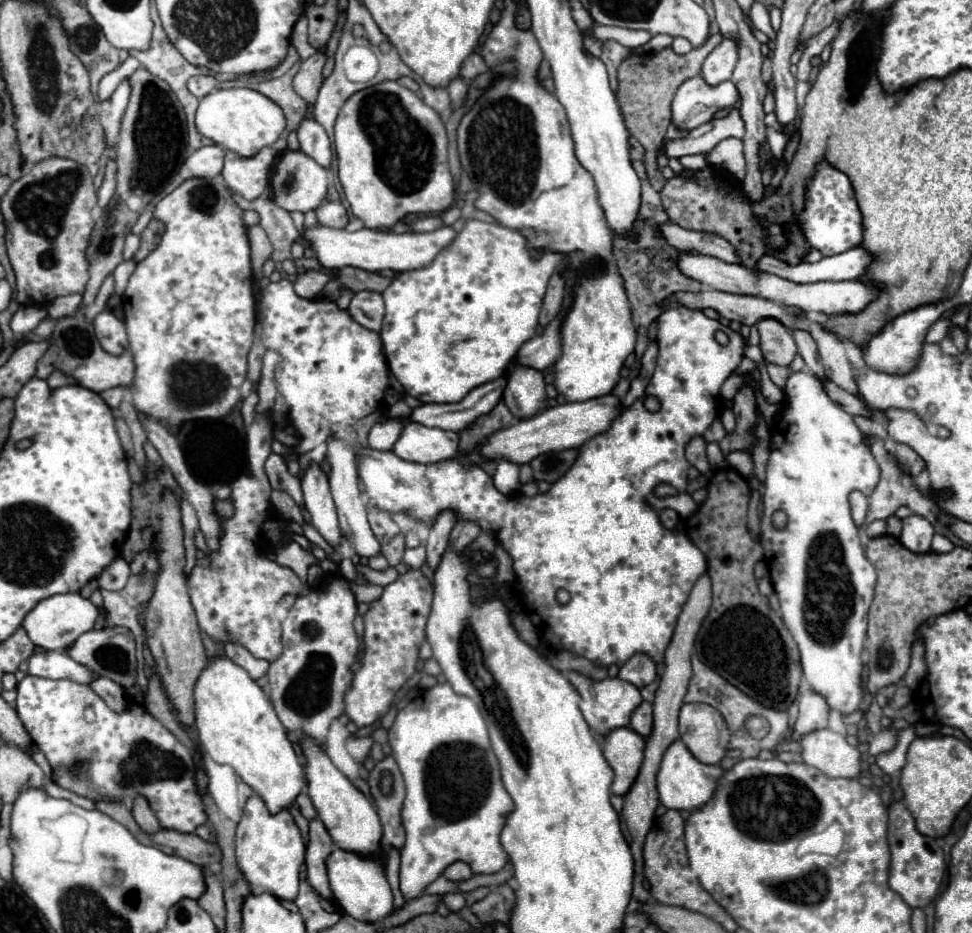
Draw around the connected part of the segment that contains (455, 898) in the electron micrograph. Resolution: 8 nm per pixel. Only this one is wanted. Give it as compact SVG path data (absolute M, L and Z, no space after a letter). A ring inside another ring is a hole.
M447 893L443 895L443 903L451 909L451 911L459 911L465 907L465 899L461 893Z

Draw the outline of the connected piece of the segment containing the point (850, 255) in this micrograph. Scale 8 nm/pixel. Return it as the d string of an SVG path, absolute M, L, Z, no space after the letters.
M853 247L839 255L823 257L819 263L799 263L795 267L773 255L765 255L757 263L757 269L795 283L849 281L849 279L859 279L871 261L873 261L873 255L869 255L861 247Z

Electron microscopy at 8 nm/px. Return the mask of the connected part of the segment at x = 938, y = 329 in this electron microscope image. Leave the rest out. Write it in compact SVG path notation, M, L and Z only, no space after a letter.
M939 319L927 333L927 343L939 343L949 335L951 329L951 321L949 319Z

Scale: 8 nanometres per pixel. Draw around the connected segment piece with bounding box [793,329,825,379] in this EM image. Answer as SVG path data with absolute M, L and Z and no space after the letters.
M793 329L793 337L795 337L795 343L799 347L799 353L805 361L805 367L817 375L819 379L825 379L825 371L823 371L823 365L819 361L819 353L817 353L817 345L811 337L811 333L807 333L805 329Z

